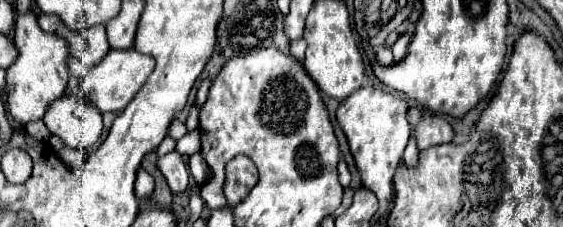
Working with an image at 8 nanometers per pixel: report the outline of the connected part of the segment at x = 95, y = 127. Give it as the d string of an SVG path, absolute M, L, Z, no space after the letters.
M76 95L54 101L44 115L44 123L52 135L78 149L90 149L102 135L100 111Z

